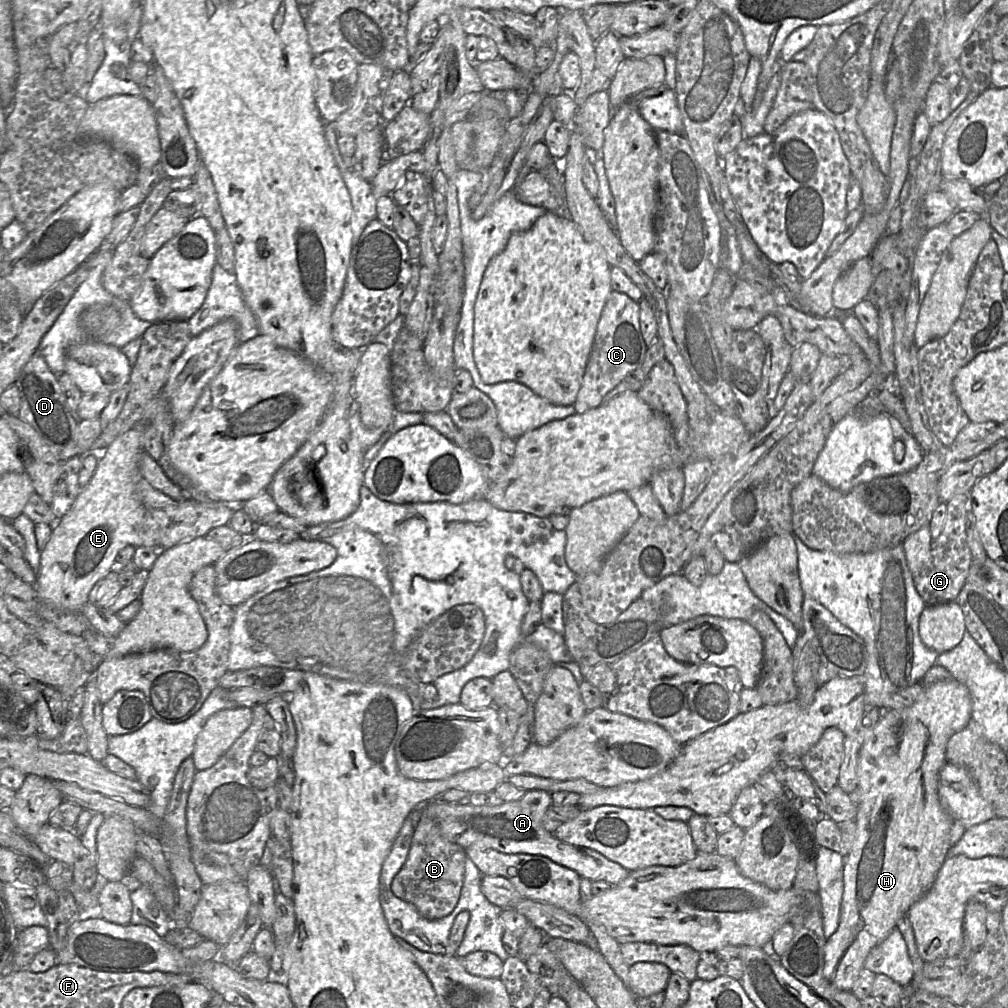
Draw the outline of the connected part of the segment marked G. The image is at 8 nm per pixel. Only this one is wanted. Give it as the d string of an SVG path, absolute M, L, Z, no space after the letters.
M956 494L947 501L946 505L947 513L942 532L931 542L926 563L919 573L913 576L915 588L926 605L955 601L966 582L972 561L966 535L966 513L970 509L970 495Z

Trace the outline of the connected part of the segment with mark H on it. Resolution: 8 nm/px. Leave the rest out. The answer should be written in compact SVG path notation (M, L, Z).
M957 679L924 686L917 701L903 709L885 710L860 750L857 776L862 799L855 818L856 839L843 866L844 890L837 930L824 946L824 977L835 987L851 991L870 951L897 927L899 918L931 888L951 848L950 830L954 820L940 802L939 774L948 763L947 743L972 719L968 688Z

